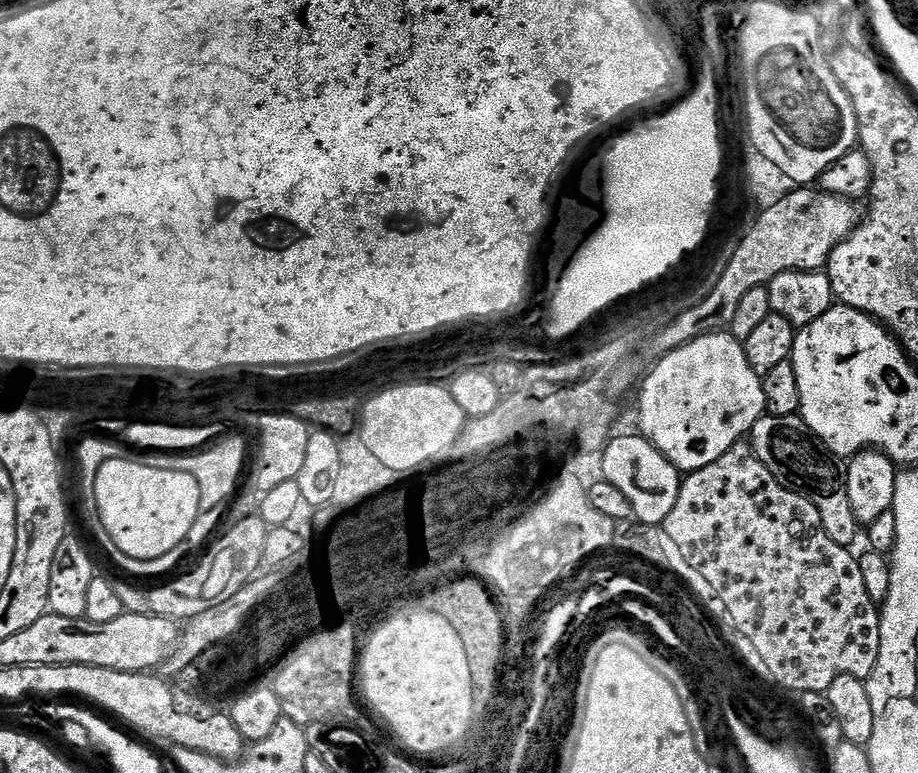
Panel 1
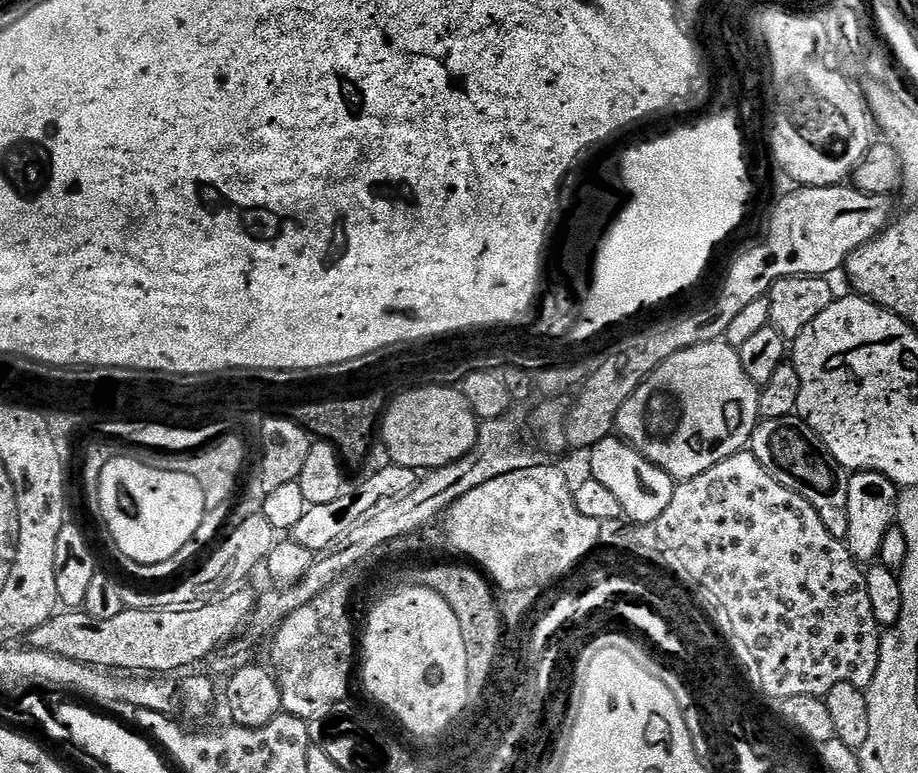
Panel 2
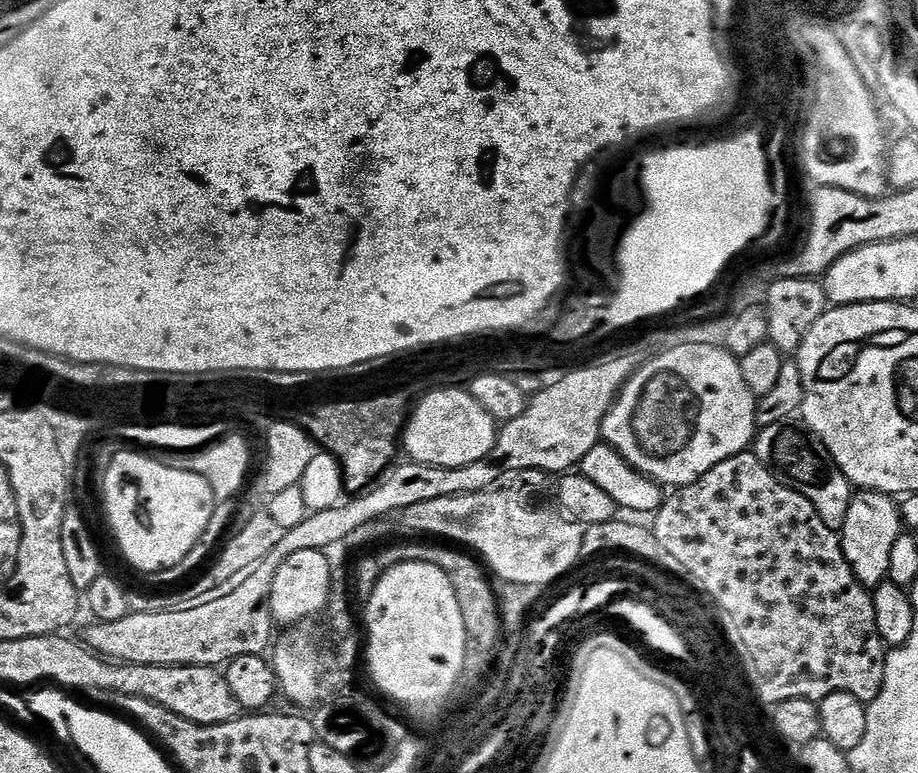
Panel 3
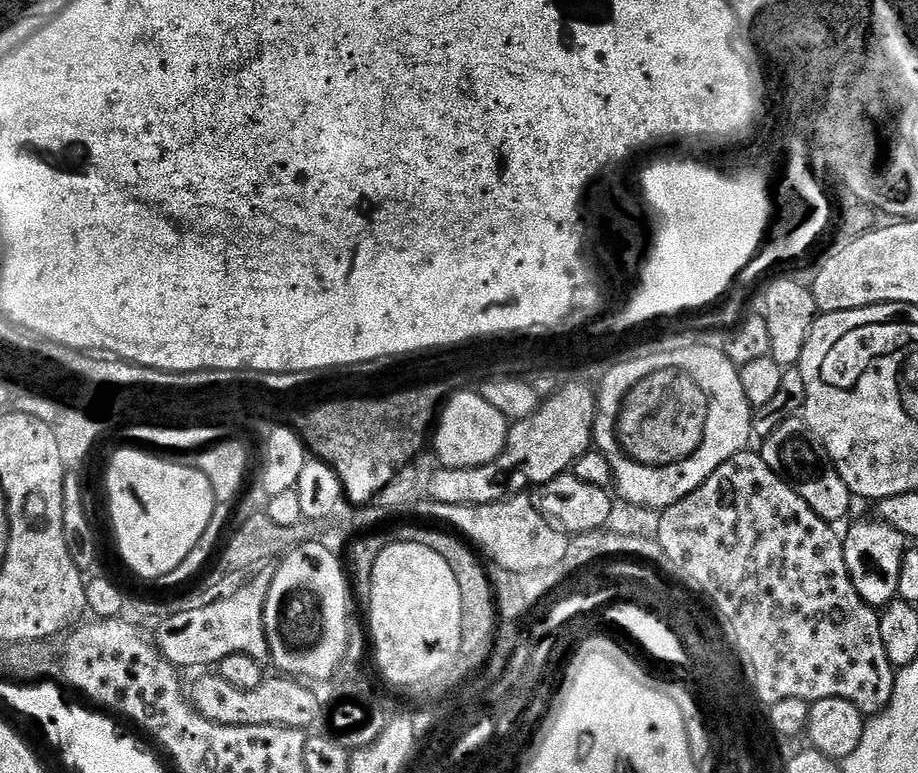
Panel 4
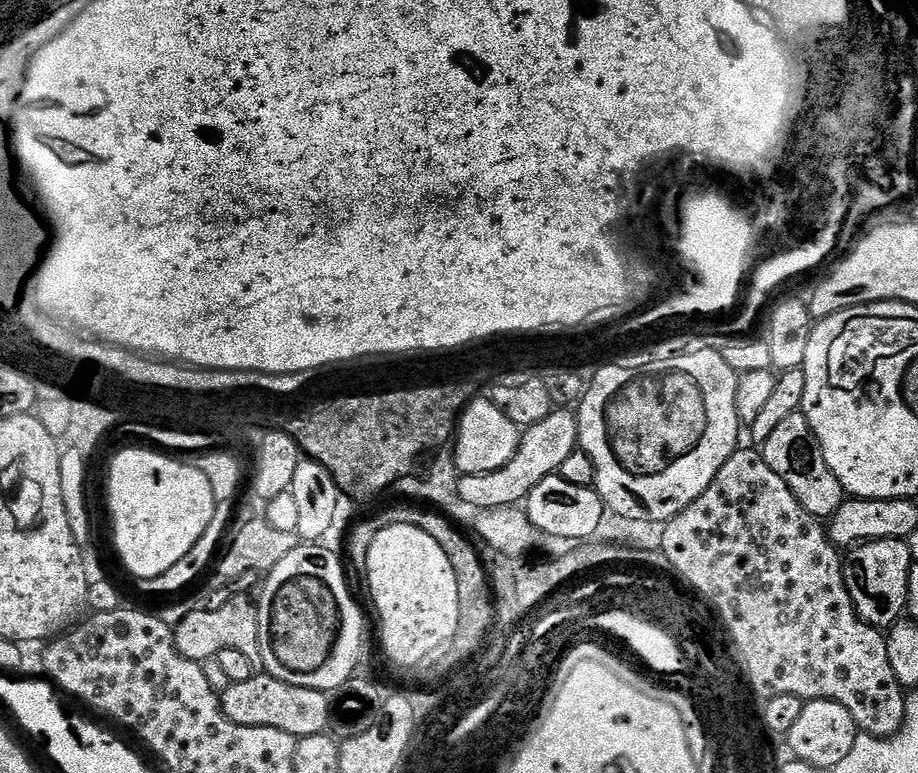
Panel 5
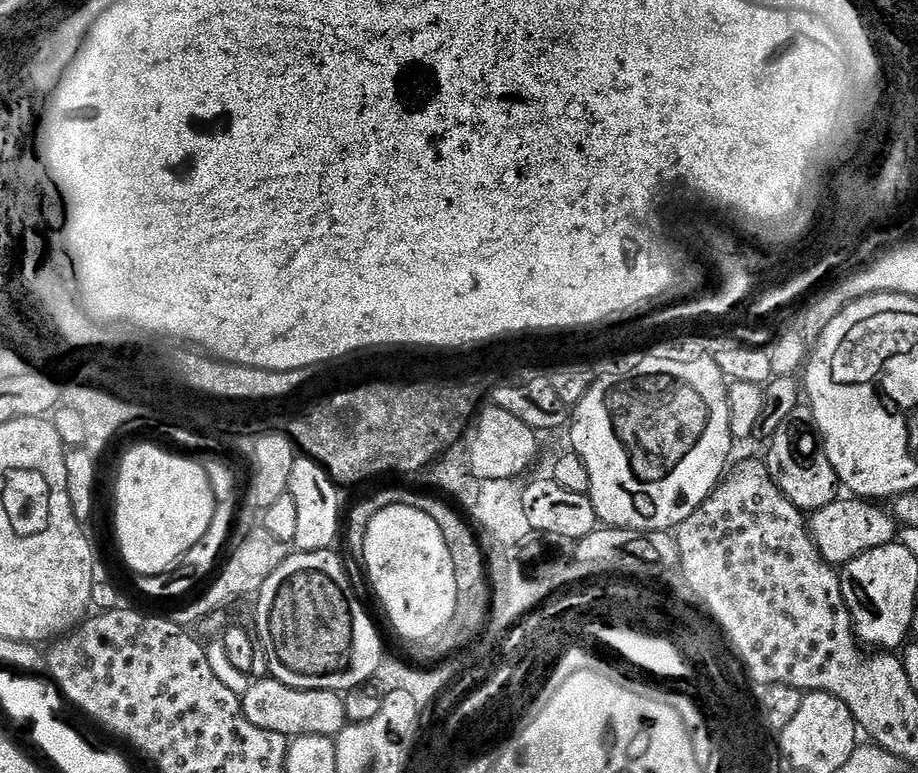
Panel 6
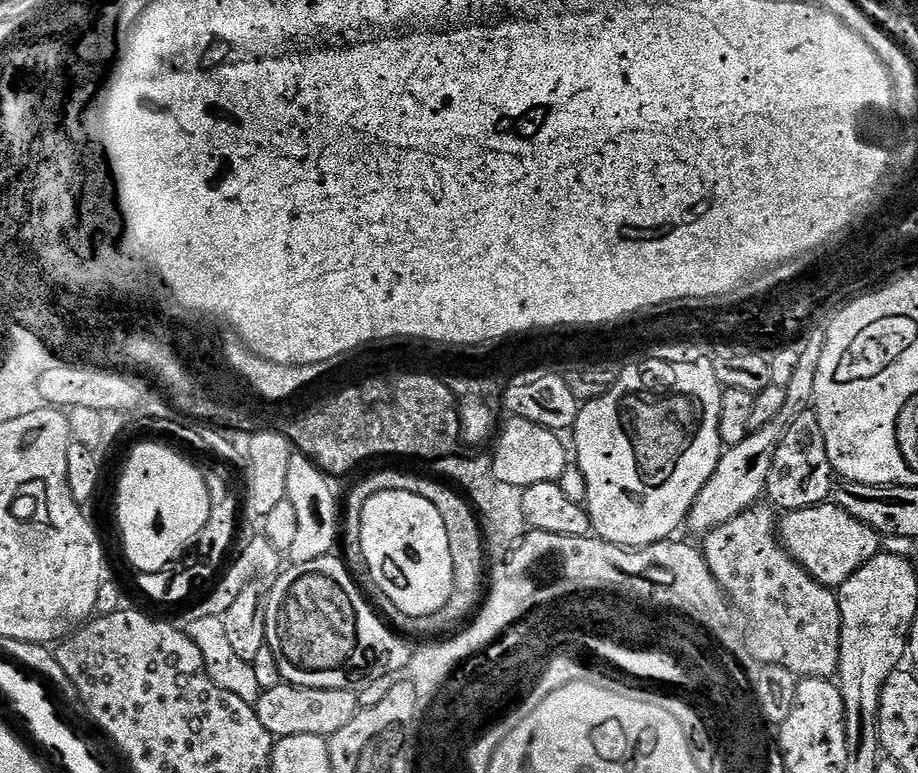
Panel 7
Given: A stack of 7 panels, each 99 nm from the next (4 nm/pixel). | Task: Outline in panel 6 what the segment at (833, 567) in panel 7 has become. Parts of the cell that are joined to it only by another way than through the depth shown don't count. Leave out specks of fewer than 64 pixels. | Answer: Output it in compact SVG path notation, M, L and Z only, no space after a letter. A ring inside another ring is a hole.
M837 498L817 512L811 513L808 530L812 540L826 563L833 566L849 564L854 558L866 554L866 550L874 550L878 546L893 543L898 536L898 523L877 503L864 498Z

